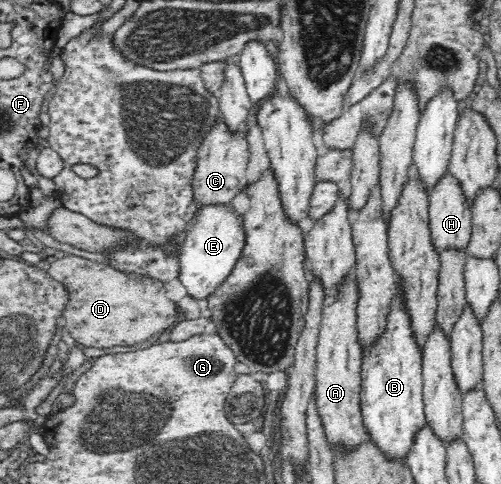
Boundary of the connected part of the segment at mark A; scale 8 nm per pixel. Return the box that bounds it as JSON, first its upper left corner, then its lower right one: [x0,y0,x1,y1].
[313,275,371,464]

